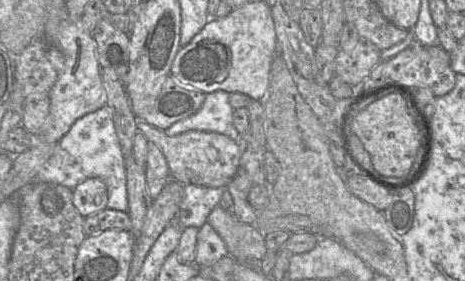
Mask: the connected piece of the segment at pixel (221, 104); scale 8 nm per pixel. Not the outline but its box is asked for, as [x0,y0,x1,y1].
[164,90,239,141]

